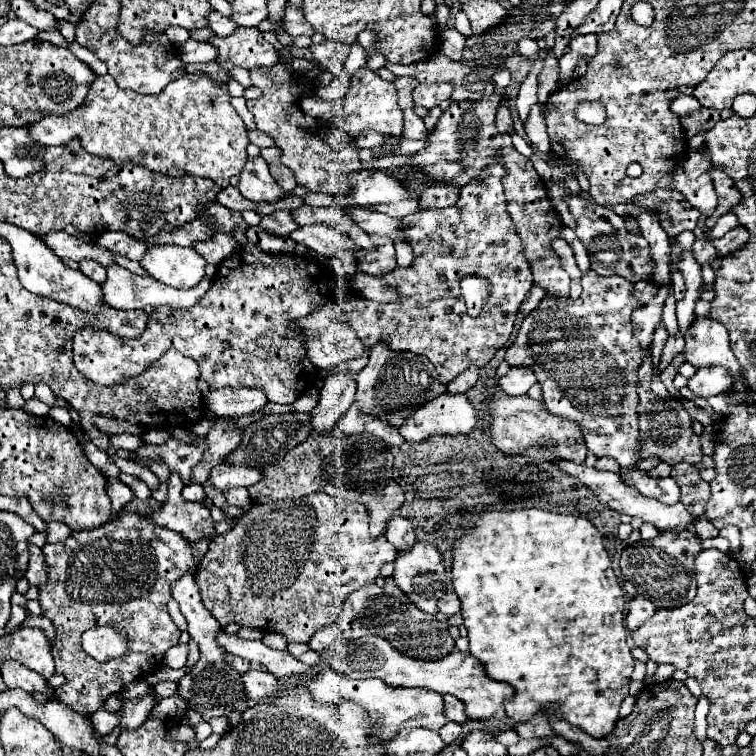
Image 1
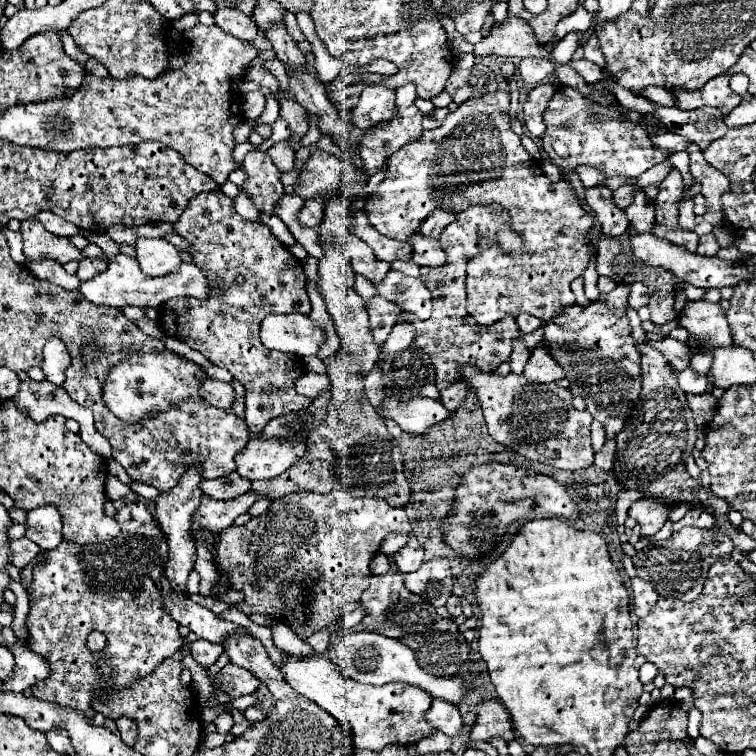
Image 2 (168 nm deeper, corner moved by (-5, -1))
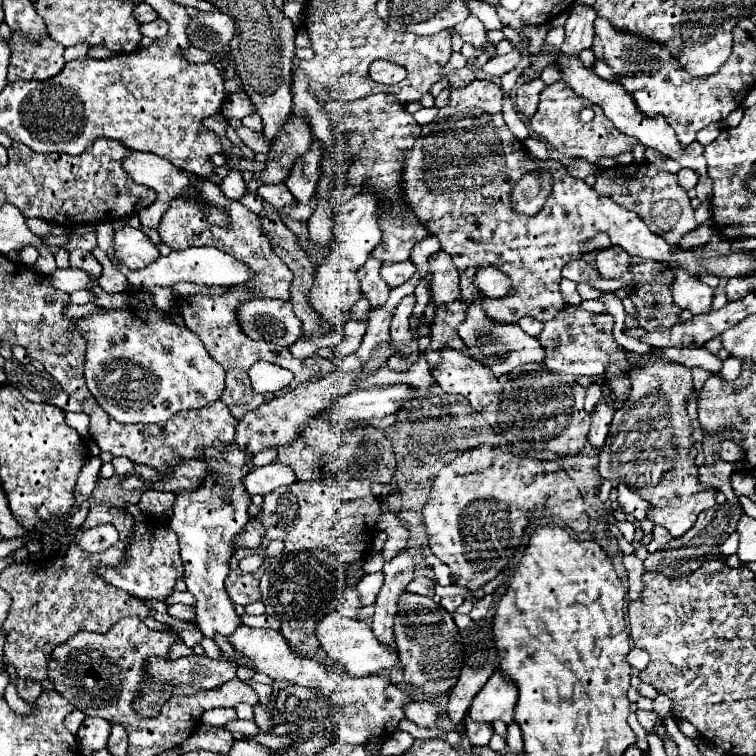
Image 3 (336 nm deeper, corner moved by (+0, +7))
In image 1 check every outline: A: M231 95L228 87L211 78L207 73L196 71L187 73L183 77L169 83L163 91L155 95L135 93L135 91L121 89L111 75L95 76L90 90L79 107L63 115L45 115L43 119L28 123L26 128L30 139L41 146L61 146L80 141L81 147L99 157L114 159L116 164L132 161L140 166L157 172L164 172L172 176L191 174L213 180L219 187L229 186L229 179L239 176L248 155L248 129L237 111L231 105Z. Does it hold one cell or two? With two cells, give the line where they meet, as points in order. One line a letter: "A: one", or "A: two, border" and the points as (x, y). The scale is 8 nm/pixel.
A: one

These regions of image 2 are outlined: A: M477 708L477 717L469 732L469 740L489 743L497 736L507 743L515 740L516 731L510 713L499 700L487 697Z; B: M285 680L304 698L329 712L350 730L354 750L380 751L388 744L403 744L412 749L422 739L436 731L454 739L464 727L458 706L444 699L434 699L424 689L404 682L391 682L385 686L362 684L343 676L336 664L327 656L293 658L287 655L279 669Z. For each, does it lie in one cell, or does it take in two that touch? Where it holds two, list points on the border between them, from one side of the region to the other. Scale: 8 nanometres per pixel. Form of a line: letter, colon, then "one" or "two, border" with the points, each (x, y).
A: one
B: two, border (435, 699), (425, 712), (424, 718), (437, 730)

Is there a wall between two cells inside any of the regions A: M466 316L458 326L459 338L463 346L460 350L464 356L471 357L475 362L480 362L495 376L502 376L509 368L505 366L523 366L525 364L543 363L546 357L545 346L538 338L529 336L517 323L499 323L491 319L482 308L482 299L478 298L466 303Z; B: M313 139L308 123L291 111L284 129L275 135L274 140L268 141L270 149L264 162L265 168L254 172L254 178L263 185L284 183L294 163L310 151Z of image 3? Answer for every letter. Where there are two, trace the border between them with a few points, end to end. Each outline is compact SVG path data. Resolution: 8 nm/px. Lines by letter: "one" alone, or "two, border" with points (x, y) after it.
A: one
B: one

